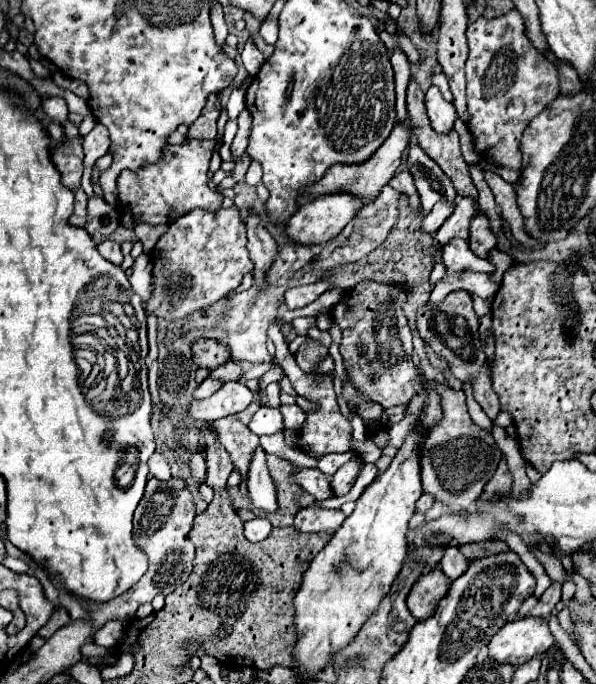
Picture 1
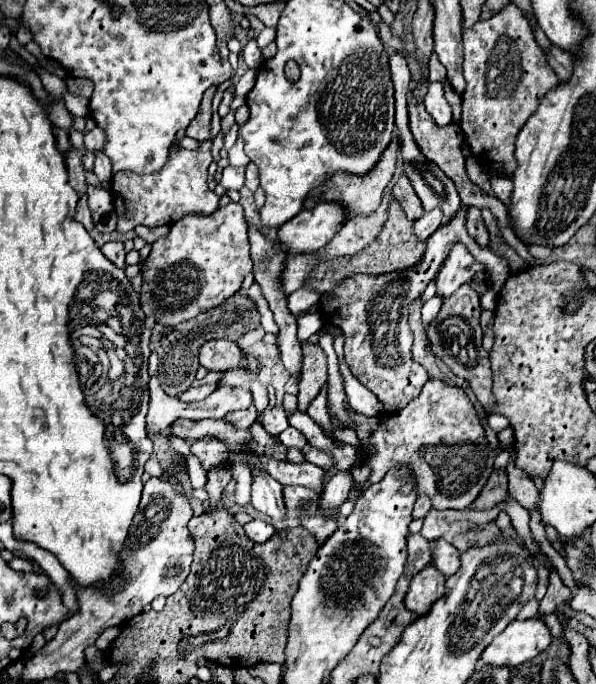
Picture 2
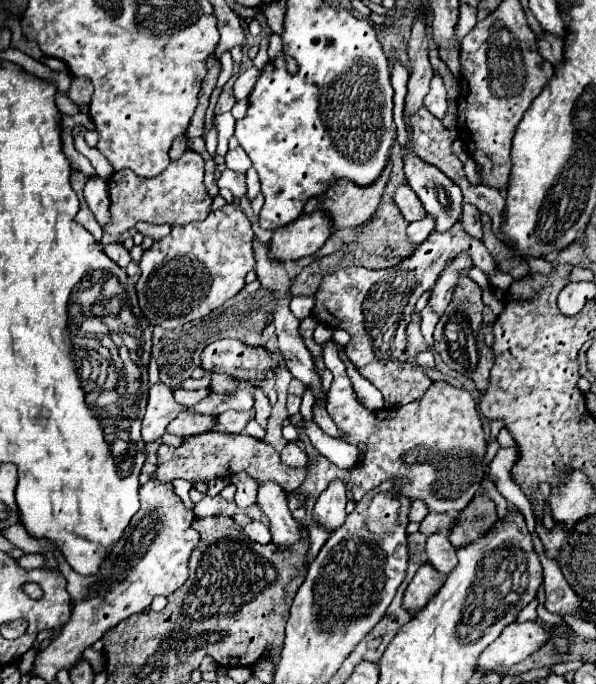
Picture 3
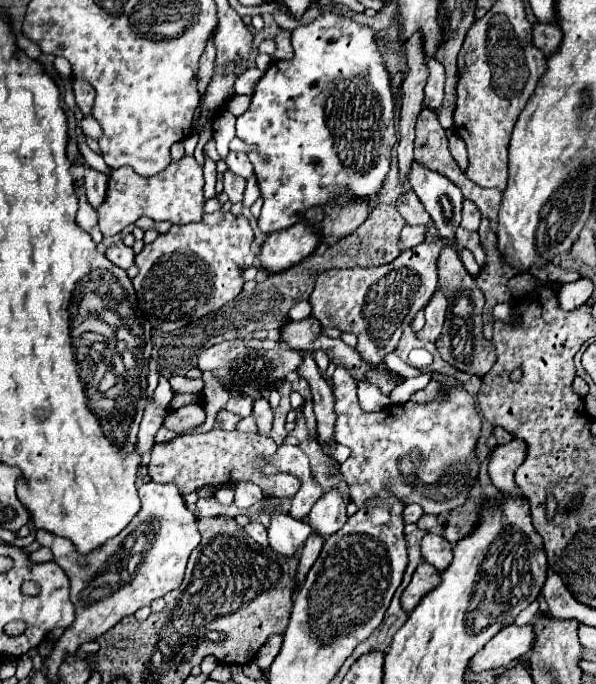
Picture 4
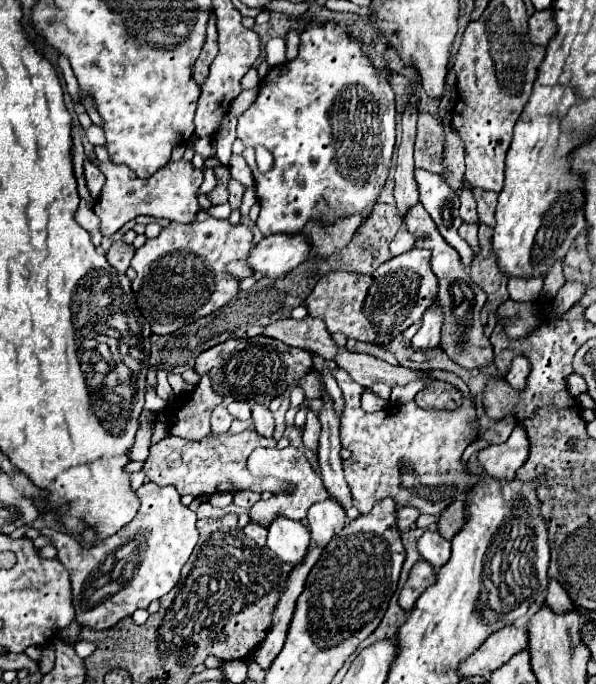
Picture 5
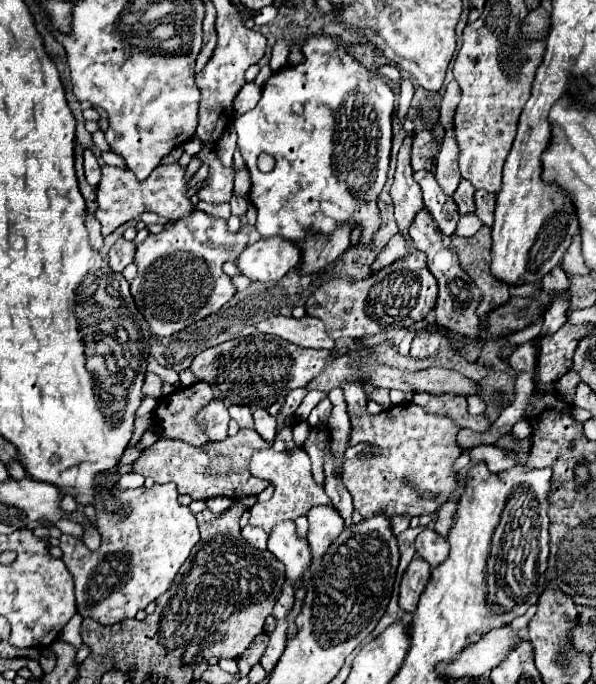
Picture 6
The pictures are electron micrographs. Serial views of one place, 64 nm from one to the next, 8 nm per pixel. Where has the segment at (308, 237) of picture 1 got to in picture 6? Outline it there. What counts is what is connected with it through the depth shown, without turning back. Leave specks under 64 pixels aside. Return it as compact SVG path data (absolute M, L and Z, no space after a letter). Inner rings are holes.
M258 240L242 250L236 266L252 282L280 280L300 262L300 248L288 240Z

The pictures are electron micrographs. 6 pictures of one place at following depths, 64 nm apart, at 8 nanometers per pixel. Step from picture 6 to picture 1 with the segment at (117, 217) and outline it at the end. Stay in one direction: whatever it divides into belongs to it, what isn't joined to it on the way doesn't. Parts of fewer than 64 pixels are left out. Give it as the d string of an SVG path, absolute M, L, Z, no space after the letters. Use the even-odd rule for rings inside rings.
M186 140L182 146L166 146L158 164L142 168L140 172L122 170L118 184L118 212L120 226L136 228L138 224L172 224L186 212L202 208L216 212L222 204L222 194L208 188L208 164L212 158L214 140Z

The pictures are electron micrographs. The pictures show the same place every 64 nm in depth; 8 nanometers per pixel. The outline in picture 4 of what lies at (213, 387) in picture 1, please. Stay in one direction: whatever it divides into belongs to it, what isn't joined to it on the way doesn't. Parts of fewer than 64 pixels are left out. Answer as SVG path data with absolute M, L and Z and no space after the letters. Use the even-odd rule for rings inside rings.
M174 394L170 406L172 406L172 410L176 410L176 408L180 408L180 406L186 406L186 404L194 404L194 402L198 402L198 398L200 398L198 394Z

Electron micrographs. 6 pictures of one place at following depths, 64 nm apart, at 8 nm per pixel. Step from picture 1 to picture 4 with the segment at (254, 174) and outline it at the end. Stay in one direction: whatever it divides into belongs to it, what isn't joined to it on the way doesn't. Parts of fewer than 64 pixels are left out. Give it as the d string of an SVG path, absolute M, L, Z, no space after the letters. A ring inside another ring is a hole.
M254 175L246 182L247 183L242 204L246 208L250 208L251 205L260 197L260 189L258 186L258 181Z

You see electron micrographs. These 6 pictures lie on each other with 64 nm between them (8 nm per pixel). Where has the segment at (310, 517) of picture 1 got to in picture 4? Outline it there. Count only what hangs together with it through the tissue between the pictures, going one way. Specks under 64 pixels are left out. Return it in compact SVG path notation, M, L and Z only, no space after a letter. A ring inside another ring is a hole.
M312 534L308 538L308 544L304 544L302 556L300 556L300 564L298 564L298 570L296 570L296 590L304 582L308 570L312 568L312 564L316 562L316 558L318 558L318 554L322 550L322 544L324 544L324 540L320 536L316 536L316 534Z

